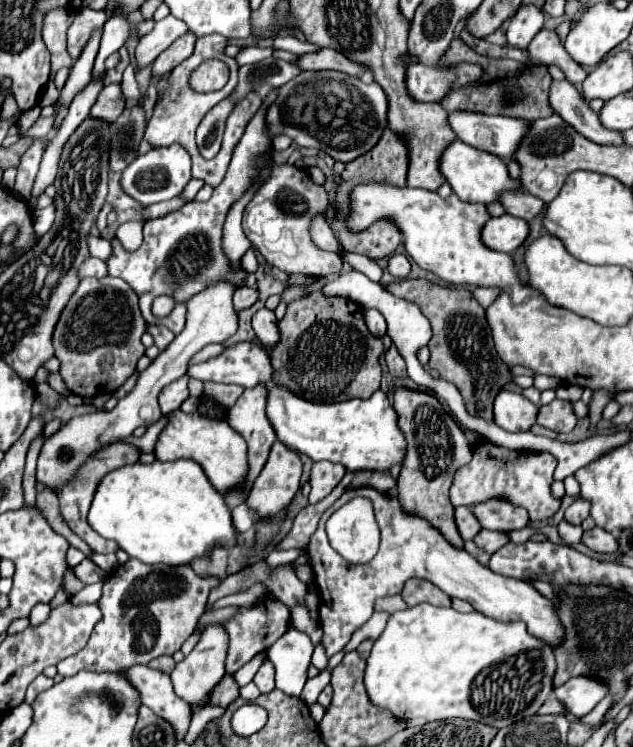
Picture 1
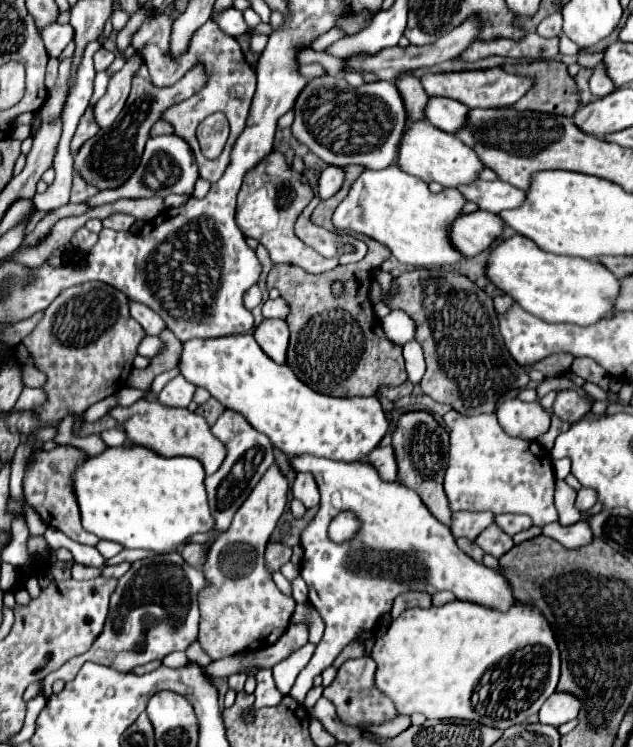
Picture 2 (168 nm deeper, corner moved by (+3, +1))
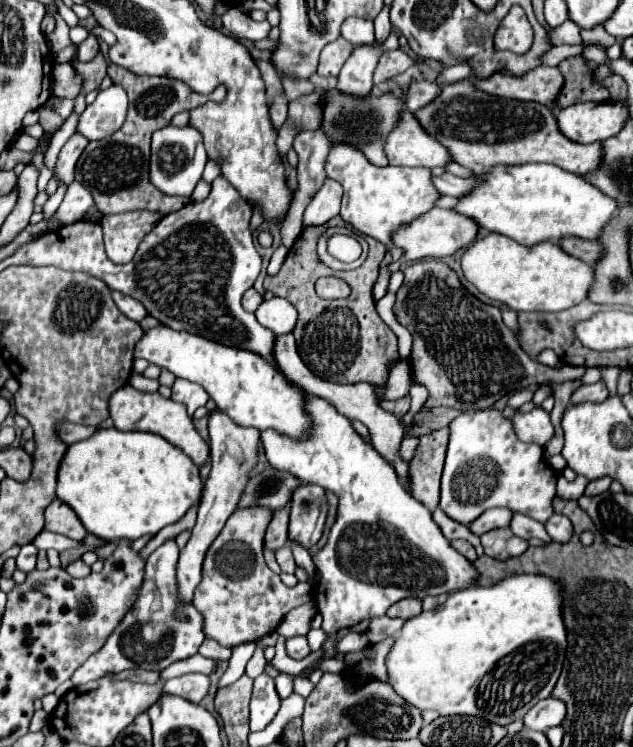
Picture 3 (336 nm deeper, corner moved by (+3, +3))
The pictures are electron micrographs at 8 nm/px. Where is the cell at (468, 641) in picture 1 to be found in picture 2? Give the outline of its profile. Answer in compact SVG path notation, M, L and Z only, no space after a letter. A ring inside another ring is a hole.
M453 601L453 603L445 603L441 607L429 607L429 609L419 609L419 607L407 609L397 619L393 619L393 623L385 631L385 635L375 641L371 657L377 663L375 687L379 687L379 691L383 691L393 701L393 705L397 707L397 711L401 715L421 713L427 719L471 719L471 721L477 721L481 725L489 725L489 727L501 729L501 731L511 727L511 725L525 723L525 719L529 715L537 713L539 707L545 703L545 699L551 693L555 693L555 687L557 687L557 681L559 681L559 649L557 649L553 631L549 627L549 623L545 621L545 617L537 609L533 609L533 607L525 605L525 603L517 603L507 613L487 609L483 605L475 605L475 603L467 603L467 601Z

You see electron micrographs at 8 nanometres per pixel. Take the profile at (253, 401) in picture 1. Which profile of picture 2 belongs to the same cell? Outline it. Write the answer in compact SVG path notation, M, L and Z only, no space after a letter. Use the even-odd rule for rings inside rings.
M225 411L217 419L217 423L211 427L211 431L219 441L225 443L227 457L225 457L223 465L219 467L219 471L205 479L205 487L207 487L207 495L209 495L211 515L215 517L215 529L225 531L225 529L229 529L235 511L249 497L249 493L259 483L263 473L273 465L275 455L273 455L271 441L263 433L255 431L255 427L251 427L251 423L247 423L247 419L243 419L243 415L239 415L237 411Z

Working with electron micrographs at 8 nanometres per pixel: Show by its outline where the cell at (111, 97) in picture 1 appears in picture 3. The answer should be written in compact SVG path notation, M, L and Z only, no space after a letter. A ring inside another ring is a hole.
M75 133L61 149L59 157L57 157L57 163L55 163L55 169L53 169L53 177L63 183L63 185L69 185L73 181L73 169L75 169L75 163L79 159L79 155L83 153L83 149L87 147L87 139L83 139L79 133Z

